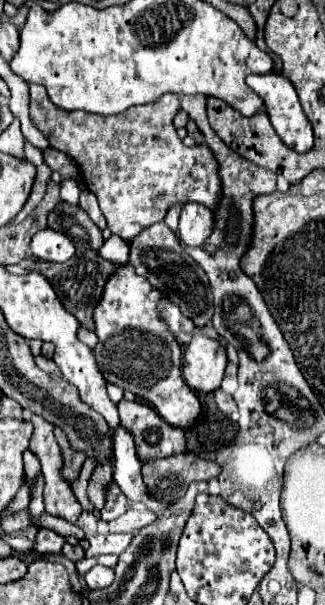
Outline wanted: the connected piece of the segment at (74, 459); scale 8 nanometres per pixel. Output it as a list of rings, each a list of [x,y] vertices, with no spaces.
[[[57,434],[55,438],[57,438],[57,442],[59,442],[61,450],[63,450],[63,476],[69,478],[69,482],[73,482],[73,480],[77,480],[85,458],[79,452],[71,452],[69,450],[67,440],[65,440],[65,434]]]

